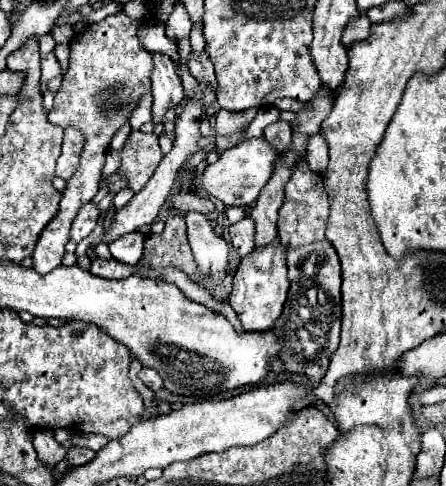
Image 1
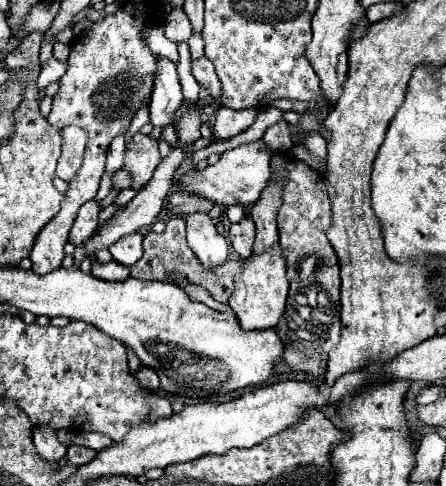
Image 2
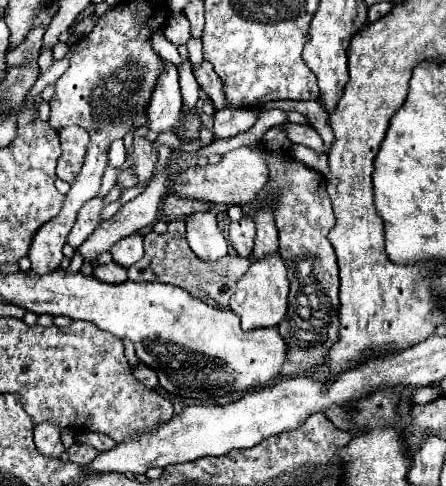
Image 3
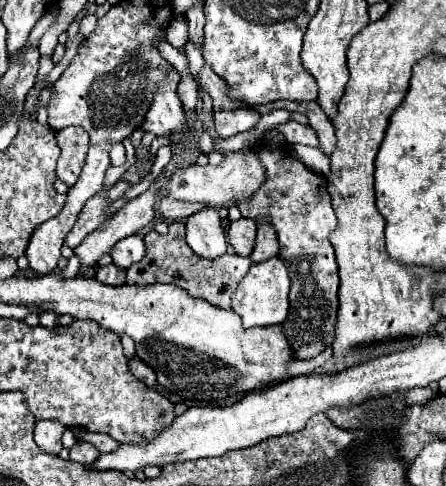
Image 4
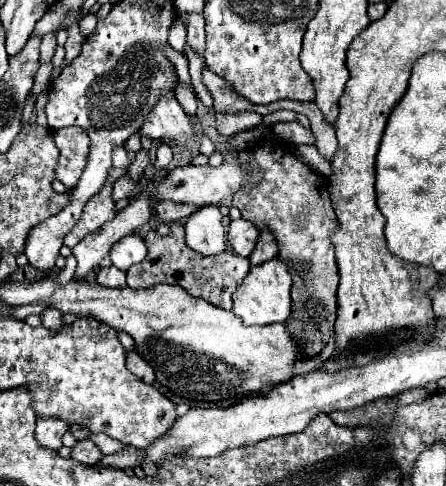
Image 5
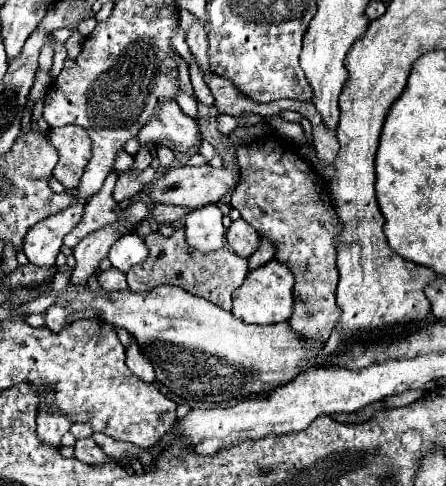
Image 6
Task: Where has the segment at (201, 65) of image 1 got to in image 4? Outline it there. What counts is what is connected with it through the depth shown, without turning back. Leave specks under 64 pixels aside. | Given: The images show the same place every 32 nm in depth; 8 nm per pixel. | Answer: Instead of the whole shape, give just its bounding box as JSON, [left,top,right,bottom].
[198,64,244,110]

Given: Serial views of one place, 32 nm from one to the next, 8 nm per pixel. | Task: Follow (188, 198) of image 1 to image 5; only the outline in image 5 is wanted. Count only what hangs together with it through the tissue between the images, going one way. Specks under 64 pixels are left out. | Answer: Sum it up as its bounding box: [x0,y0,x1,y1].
[154,200,200,222]

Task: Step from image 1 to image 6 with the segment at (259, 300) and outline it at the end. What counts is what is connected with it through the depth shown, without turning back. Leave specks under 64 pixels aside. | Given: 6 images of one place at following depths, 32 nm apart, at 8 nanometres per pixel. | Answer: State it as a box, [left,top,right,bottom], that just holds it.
[232,258,294,324]

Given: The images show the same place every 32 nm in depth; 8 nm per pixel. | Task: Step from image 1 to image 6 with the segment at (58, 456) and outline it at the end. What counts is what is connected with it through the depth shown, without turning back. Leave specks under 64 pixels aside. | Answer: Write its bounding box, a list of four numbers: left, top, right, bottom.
[38,412,72,448]

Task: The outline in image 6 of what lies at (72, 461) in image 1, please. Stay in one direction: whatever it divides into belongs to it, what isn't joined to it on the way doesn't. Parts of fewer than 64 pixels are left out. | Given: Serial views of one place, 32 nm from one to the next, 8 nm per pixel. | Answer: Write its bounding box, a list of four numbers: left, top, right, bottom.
[74,438,108,464]

